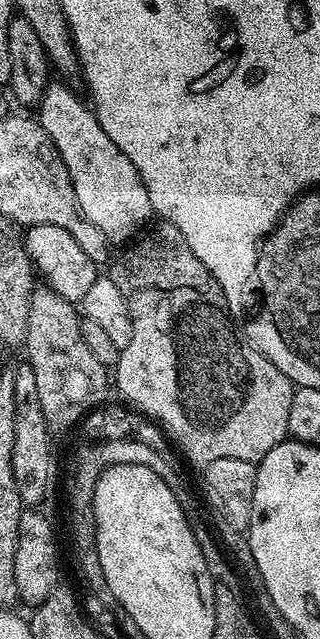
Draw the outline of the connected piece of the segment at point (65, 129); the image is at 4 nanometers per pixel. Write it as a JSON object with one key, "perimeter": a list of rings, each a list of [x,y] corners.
{"perimeter":[[[49,82],[37,104],[36,119],[42,125],[48,139],[54,144],[64,168],[67,169],[76,197],[76,206],[81,215],[103,233],[105,240],[113,244],[124,241],[138,225],[149,216],[153,216],[149,194],[146,193],[144,182],[133,162],[118,149],[110,137],[106,136],[106,131],[99,125],[95,112],[85,102],[83,104],[70,88],[62,83]]]}

